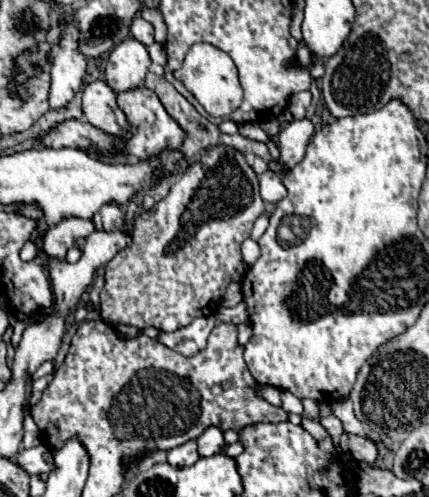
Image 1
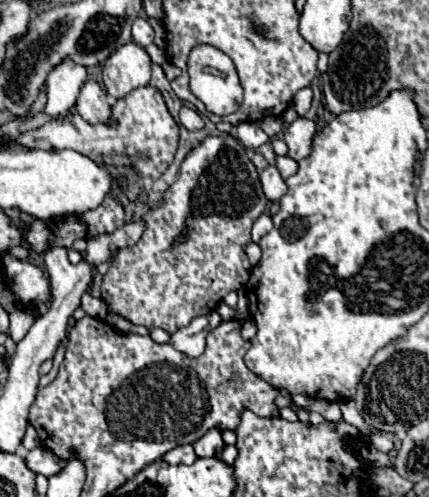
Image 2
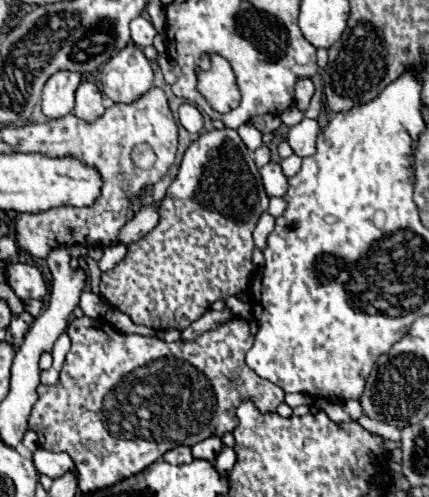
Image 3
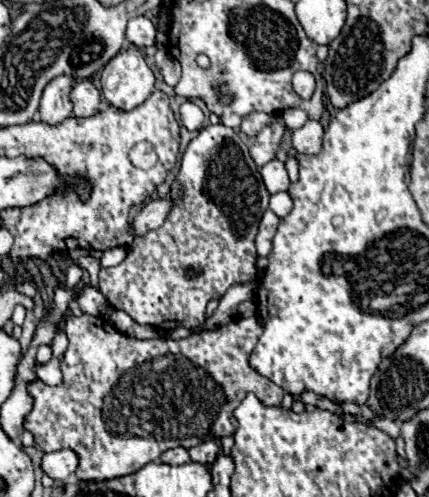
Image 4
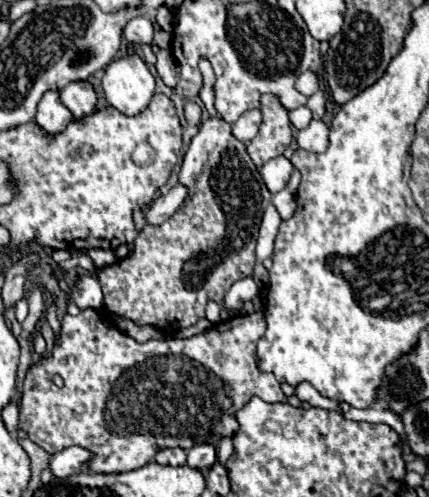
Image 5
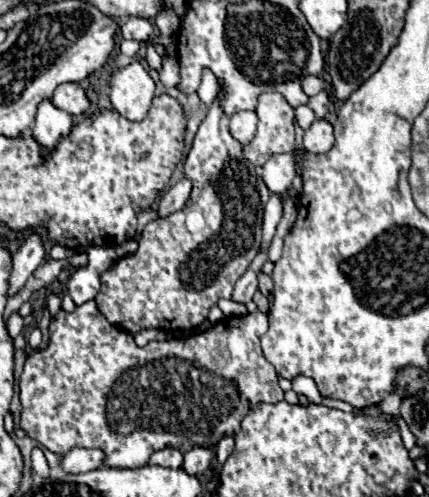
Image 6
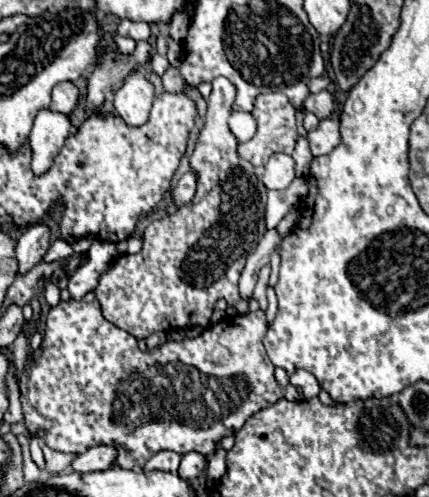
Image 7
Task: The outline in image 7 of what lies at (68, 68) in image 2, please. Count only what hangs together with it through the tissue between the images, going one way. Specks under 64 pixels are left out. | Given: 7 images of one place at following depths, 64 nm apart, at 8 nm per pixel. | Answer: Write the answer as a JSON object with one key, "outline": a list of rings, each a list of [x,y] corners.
{"outline":[[[52,110],[38,112],[34,118],[34,126],[30,132],[30,148],[32,148],[32,172],[42,176],[52,166],[58,156],[64,140],[70,134],[70,118]]]}

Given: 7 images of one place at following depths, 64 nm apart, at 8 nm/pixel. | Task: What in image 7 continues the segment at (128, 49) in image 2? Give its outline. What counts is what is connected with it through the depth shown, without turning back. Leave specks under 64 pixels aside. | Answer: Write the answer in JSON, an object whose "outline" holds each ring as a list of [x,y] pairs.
{"outline":[[[132,72],[124,86],[114,94],[114,108],[128,126],[142,126],[148,122],[152,100],[154,86],[140,72]]]}

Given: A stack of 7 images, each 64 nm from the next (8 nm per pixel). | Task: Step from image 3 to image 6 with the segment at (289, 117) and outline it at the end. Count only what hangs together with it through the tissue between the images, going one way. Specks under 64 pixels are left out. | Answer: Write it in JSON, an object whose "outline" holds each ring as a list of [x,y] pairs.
{"outline":[[[300,106],[300,108],[296,108],[296,120],[304,130],[308,130],[312,126],[312,122],[316,120],[316,116],[308,106]]]}

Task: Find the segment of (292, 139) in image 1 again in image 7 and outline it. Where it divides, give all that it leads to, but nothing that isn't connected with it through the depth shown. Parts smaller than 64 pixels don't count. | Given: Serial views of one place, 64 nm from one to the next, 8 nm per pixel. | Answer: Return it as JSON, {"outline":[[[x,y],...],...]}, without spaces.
{"outline":[[[320,120],[320,126],[308,132],[310,150],[314,156],[330,154],[340,144],[340,120]]]}

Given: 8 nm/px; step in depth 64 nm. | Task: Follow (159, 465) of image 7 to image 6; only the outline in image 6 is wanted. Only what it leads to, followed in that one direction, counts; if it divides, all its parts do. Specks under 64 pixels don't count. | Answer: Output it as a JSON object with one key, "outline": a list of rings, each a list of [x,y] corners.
{"outline":[[[164,448],[164,450],[158,450],[158,452],[154,452],[154,454],[150,456],[148,464],[178,470],[178,468],[182,466],[182,452],[180,452],[180,450],[174,450],[174,448]]]}

